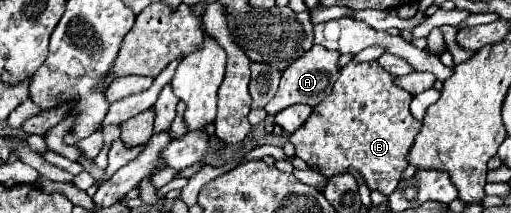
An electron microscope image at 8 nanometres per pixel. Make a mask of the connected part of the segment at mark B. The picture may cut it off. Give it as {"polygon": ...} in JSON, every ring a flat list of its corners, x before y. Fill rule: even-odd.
{"polygon":[[378,62,346,64,332,92,314,106,310,118,290,134,296,156,310,166,318,166,328,178,354,168,364,176,370,190,388,196,408,166,406,154,422,126,422,122,410,114,412,96,394,84,394,78,396,76,382,70]]}

